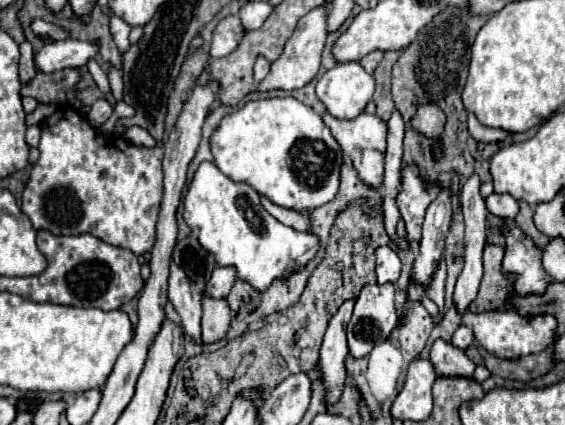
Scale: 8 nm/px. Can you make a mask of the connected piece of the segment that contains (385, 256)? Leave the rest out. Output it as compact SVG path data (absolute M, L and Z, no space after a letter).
M379 246L375 250L375 276L377 284L397 282L401 274L401 260L389 246Z

